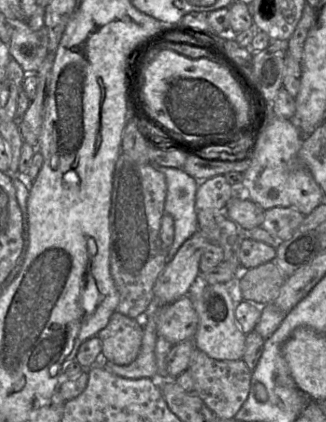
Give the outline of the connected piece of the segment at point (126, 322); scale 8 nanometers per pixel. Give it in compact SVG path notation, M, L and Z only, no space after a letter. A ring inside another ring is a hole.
M115 311L97 337L101 341L104 362L124 366L132 363L139 354L143 327L136 319Z

